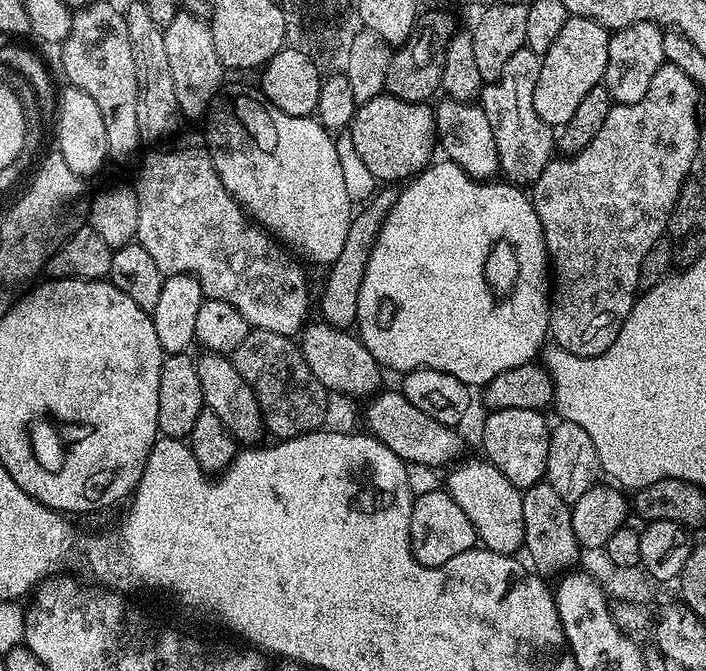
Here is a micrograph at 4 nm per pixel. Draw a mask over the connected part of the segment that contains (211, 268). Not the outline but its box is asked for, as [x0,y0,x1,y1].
[134,136,309,337]

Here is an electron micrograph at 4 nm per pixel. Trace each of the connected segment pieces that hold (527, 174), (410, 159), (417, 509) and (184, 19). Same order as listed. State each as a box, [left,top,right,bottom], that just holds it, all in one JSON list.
[[478,46,553,186],[350,94,438,182],[406,490,478,568],[164,10,226,120]]

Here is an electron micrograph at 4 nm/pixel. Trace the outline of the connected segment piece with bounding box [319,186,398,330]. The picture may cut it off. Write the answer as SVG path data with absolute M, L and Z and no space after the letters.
M384 186L377 191L371 200L363 205L364 208L355 213L350 222L350 231L346 234L346 243L342 246L338 258L327 269L328 277L324 280L324 290L320 294L320 316L323 323L342 328L351 329L356 322L358 314L358 290L362 290L362 278L366 274L366 262L372 249L372 243L380 228L384 225L384 219L394 206L398 192L395 187Z

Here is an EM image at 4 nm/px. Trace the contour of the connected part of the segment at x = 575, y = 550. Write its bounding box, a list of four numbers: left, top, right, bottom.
[522,482,582,574]

